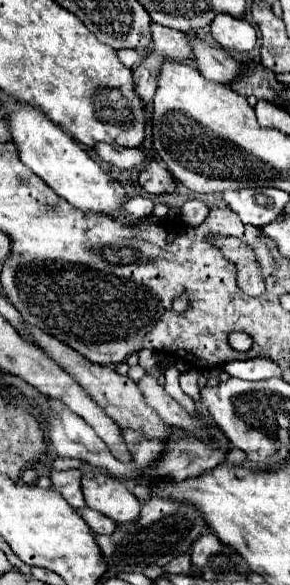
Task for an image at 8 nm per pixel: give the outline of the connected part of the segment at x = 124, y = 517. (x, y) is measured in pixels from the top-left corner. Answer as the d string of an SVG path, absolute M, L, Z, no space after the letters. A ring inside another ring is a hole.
M85 471L81 489L87 507L107 515L115 523L129 523L139 519L141 501L129 491L129 487L115 477L99 471Z

